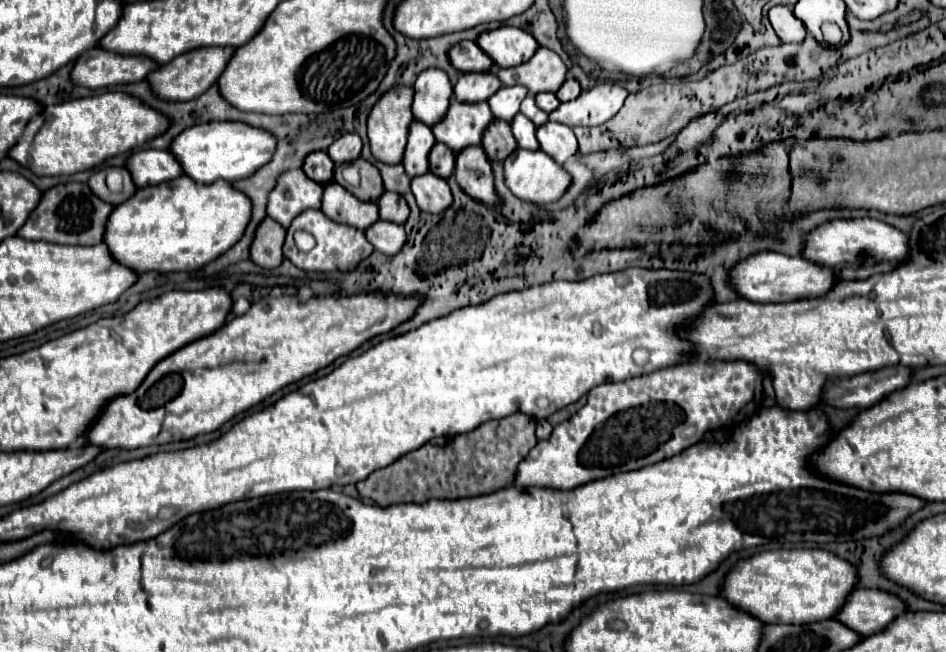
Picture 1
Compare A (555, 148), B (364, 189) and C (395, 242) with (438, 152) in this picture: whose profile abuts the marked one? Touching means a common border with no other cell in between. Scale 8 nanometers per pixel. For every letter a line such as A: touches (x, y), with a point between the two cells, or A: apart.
A: apart
B: apart
C: apart

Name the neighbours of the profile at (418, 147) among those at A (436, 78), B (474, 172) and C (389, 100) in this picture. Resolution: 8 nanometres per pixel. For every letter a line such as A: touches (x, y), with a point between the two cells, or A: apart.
A: touches (422, 122)
B: apart
C: touches (406, 140)

